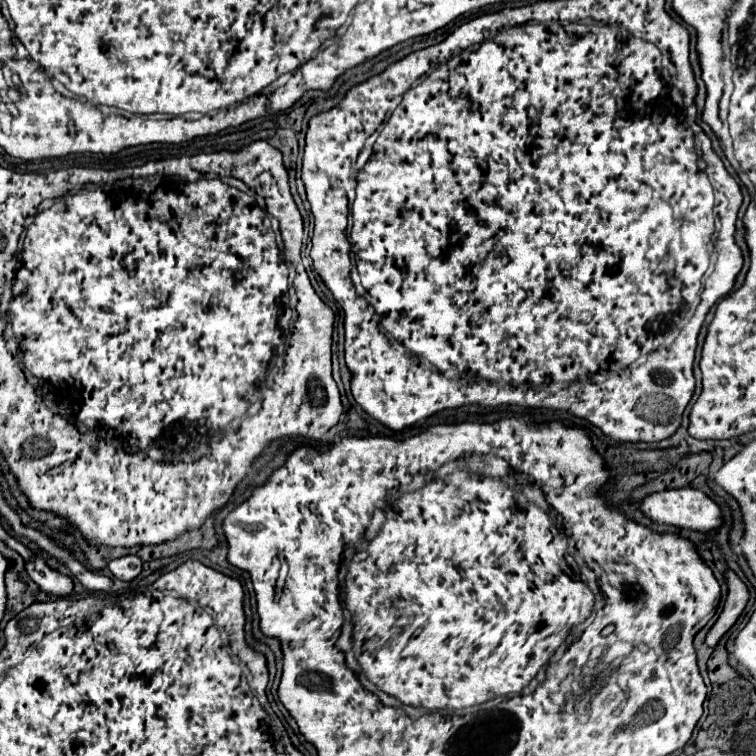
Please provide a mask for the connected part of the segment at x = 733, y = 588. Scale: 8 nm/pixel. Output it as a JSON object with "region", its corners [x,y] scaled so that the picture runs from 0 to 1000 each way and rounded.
{"region":[[[968,754],[958,757],[958,767],[963,775],[963,788],[960,788],[958,807],[952,810],[950,820],[944,823],[944,828],[939,831],[939,836],[934,841],[934,852],[939,857],[944,857],[950,852],[950,847],[966,833],[966,828],[976,820],[976,815],[981,812],[981,807],[989,796],[989,778]]]}

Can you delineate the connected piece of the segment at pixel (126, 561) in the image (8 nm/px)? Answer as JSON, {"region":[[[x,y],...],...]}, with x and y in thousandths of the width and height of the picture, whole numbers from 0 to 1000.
{"region":[[[161,735],[161,738],[153,738],[143,746],[143,754],[156,765],[156,767],[177,767],[185,754],[188,754],[188,741],[183,735]]]}

